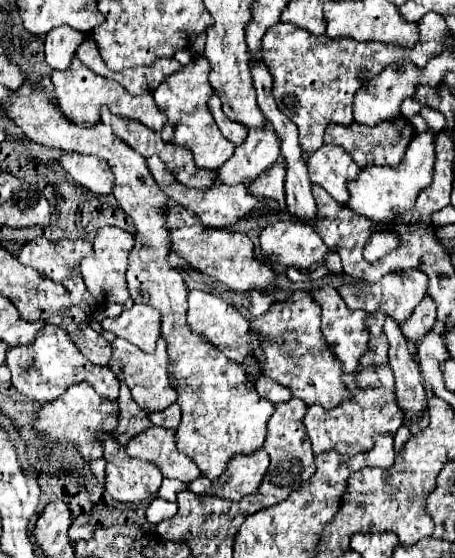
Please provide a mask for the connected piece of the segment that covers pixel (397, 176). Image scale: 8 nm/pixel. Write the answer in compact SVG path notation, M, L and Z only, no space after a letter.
M425 131L425 133L419 133L413 137L411 145L407 147L407 157L403 159L403 165L367 167L361 171L359 179L349 181L351 201L347 207L353 209L355 213L363 215L363 217L369 217L373 223L391 225L391 223L395 223L395 219L399 215L413 209L417 195L427 185L431 185L433 165L435 165L435 133Z

